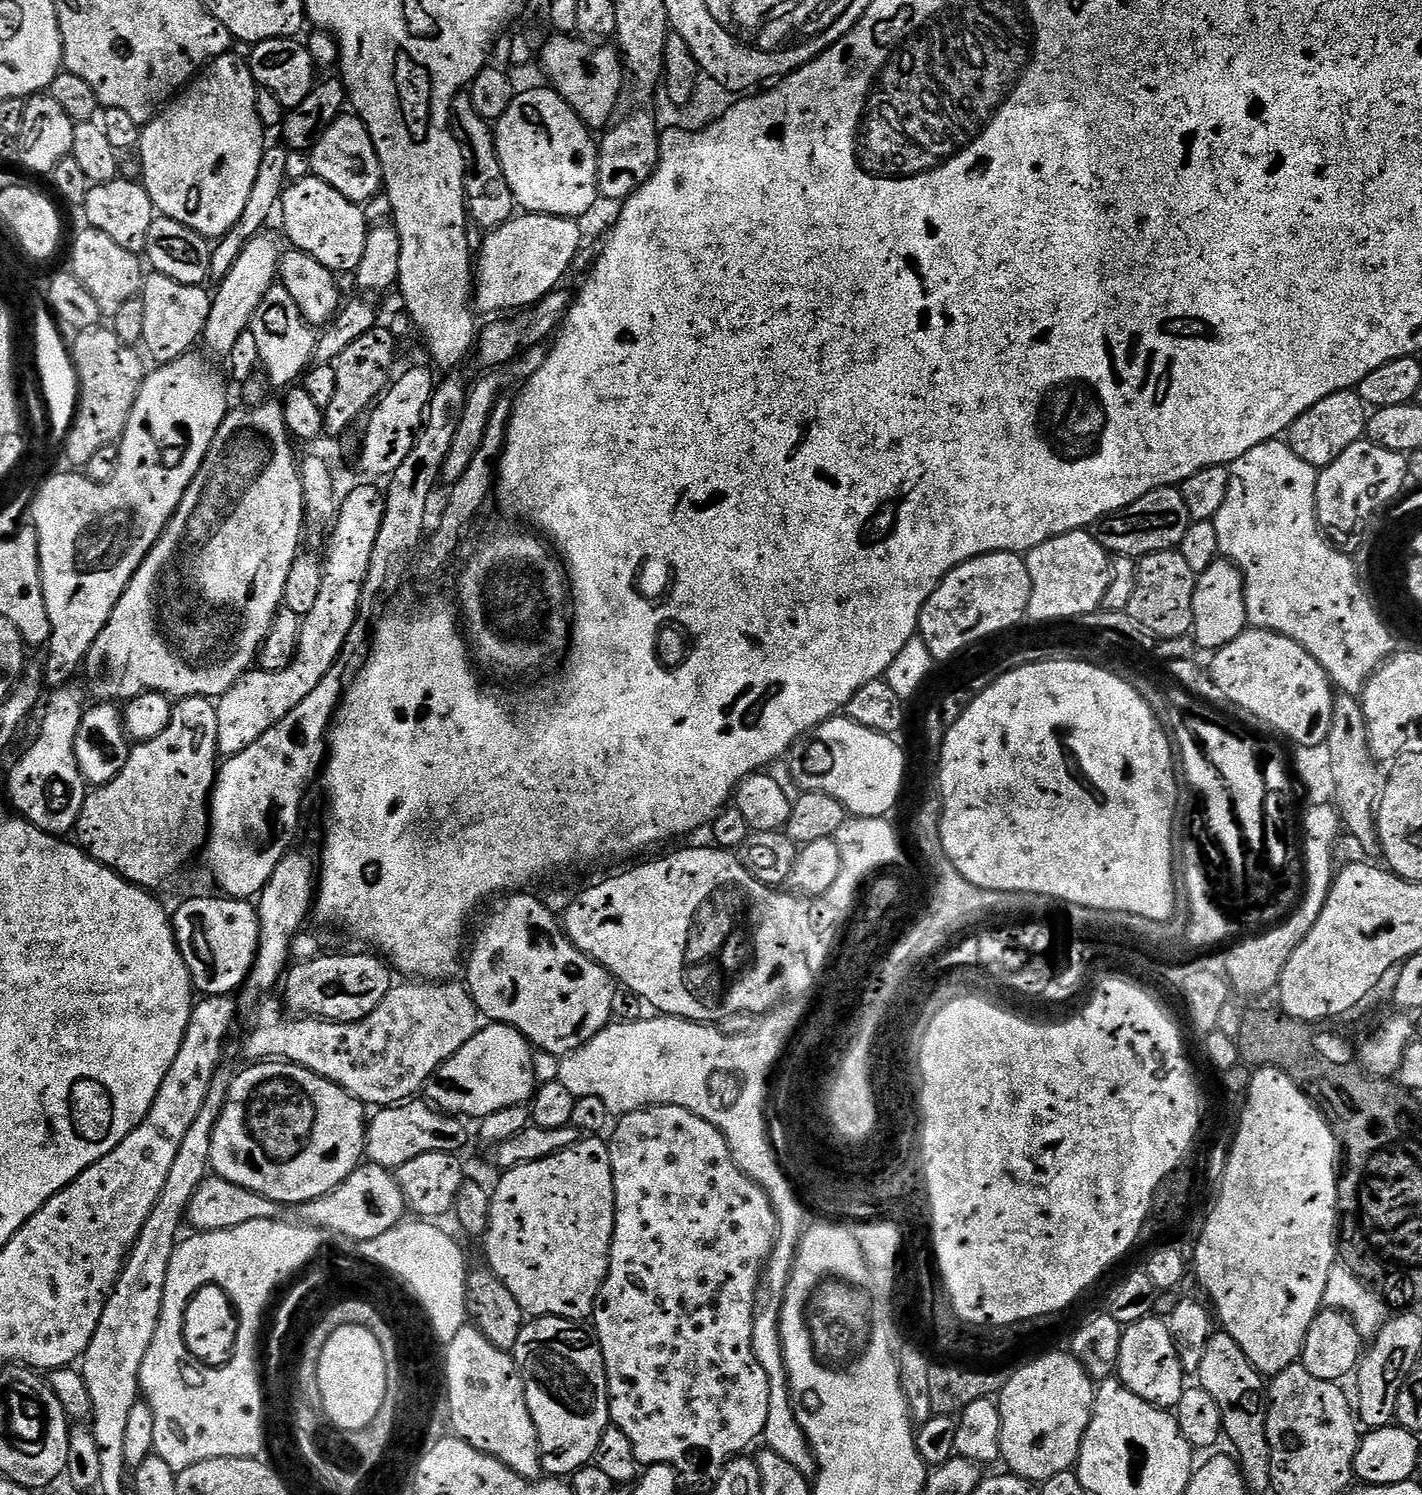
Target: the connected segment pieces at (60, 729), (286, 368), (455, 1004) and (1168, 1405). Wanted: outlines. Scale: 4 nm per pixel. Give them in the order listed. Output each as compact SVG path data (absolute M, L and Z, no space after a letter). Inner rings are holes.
M76 687L57 688L50 694L38 736L8 778L8 796L13 809L44 832L59 836L75 829L90 791L74 754L74 738L78 738L78 726L86 711L85 689Z
M277 282L258 302L258 310L254 310L254 318L250 331L258 341L258 354L263 371L268 371L268 380L281 390L295 385L303 377L313 363L316 354L318 332L298 310L298 302L290 298L290 290Z
M397 983L393 986L384 1001L365 1020L355 1022L293 1018L279 999L265 999L259 1005L260 1017L256 1020L256 1029L244 1040L244 1052L249 1056L247 1059L252 1062L264 1062L269 1058L283 1058L285 1061L301 1064L314 1074L334 1082L339 1088L345 1088L365 1106L376 1104L377 1109L382 1109L405 1103L413 1099L435 1076L436 1071L458 1050L462 1050L466 1042L470 1042L470 1038L474 1038L474 1034L482 1027L482 1017L463 983L404 983L408 984Z
M1153 1314L1124 1328L1122 1350L1118 1350L1116 1376L1121 1384L1138 1394L1142 1402L1150 1402L1150 1406L1155 1408L1175 1410L1178 1398L1182 1398L1186 1387L1186 1373L1174 1338L1161 1317Z

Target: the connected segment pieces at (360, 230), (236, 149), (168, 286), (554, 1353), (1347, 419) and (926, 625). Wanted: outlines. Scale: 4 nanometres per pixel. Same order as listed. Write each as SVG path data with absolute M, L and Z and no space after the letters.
M310 175L301 180L293 180L284 189L280 197L278 216L284 219L283 235L297 252L310 254L322 266L337 274L355 273L358 262L362 262L362 253L366 251L366 238L370 227L364 217L364 209L350 202L334 186Z
M225 54L207 65L167 107L157 112L147 124L143 125L141 132L144 133L140 136L140 164L144 167L142 183L144 189L150 194L153 209L159 215L174 218L174 222L182 222L182 226L190 226L190 230L209 238L224 236L236 225L238 218L242 218L242 210L246 210L246 201L250 198L250 189L254 186L254 178L258 178L258 162L262 162L262 154L266 147L266 141L264 141L266 129L261 124L256 109L256 90L258 87L256 79L248 68L247 59L243 55L241 57L232 55Z
M152 272L145 275L142 295L139 297L144 309L142 348L149 357L152 355L156 359L157 365L174 362L201 343L213 298L213 293L206 289L198 284L174 282L174 278L166 278L166 274Z
M541 1316L525 1323L518 1334L514 1349L516 1369L524 1383L526 1406L530 1410L530 1418L534 1418L534 1426L540 1439L540 1466L549 1477L568 1478L579 1468L593 1463L596 1459L598 1441L610 1427L608 1415L608 1379L604 1355L600 1349L600 1341L596 1339L593 1329L578 1320L563 1320L557 1316Z
M1359 391L1335 392L1322 398L1322 402L1314 402L1314 406L1310 406L1302 418L1288 427L1286 443L1290 450L1294 450L1294 454L1298 454L1298 458L1302 458L1302 462L1310 462L1310 466L1317 470L1325 468L1350 446L1365 439L1369 415L1369 409L1362 402Z
M991 552L973 560L967 560L958 565L953 572L945 574L934 594L922 606L920 611L919 639L926 642L926 650L930 650L933 661L939 662L949 652L960 648L964 641L975 640L976 636L983 636L992 629L1003 628L1005 632L1013 629L1013 625L1022 621L1028 615L1030 602L1030 570L1028 561L1019 552Z

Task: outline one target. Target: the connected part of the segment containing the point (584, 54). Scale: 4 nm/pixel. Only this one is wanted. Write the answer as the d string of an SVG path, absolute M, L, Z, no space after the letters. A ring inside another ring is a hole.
M556 34L553 37L544 44L544 68L552 79L551 87L559 92L585 124L607 125L613 119L612 111L620 100L620 87L626 84L626 69L619 51L615 47L607 48L604 45L607 43L589 42L572 34Z

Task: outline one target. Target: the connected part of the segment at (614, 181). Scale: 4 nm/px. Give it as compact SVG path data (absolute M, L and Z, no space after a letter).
M632 112L625 120L618 120L607 129L609 132L598 140L598 182L601 197L605 201L608 199L623 202L649 180L660 164L661 129L656 128L656 120L648 112Z

